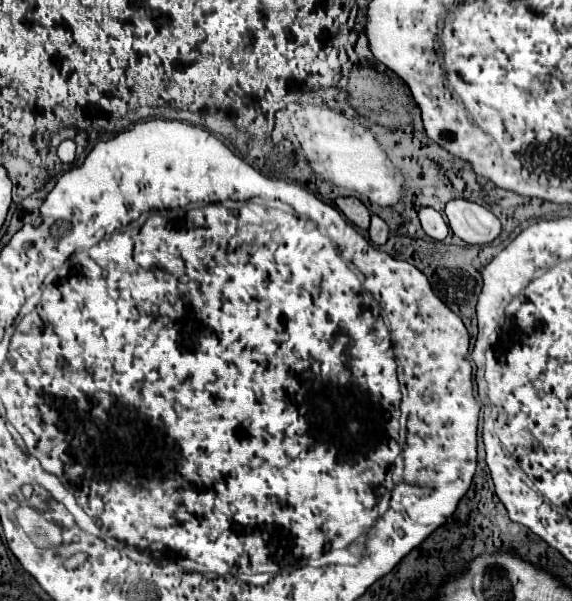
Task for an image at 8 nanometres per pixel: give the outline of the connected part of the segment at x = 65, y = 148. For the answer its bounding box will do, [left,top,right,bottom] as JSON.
[57,141,76,164]

